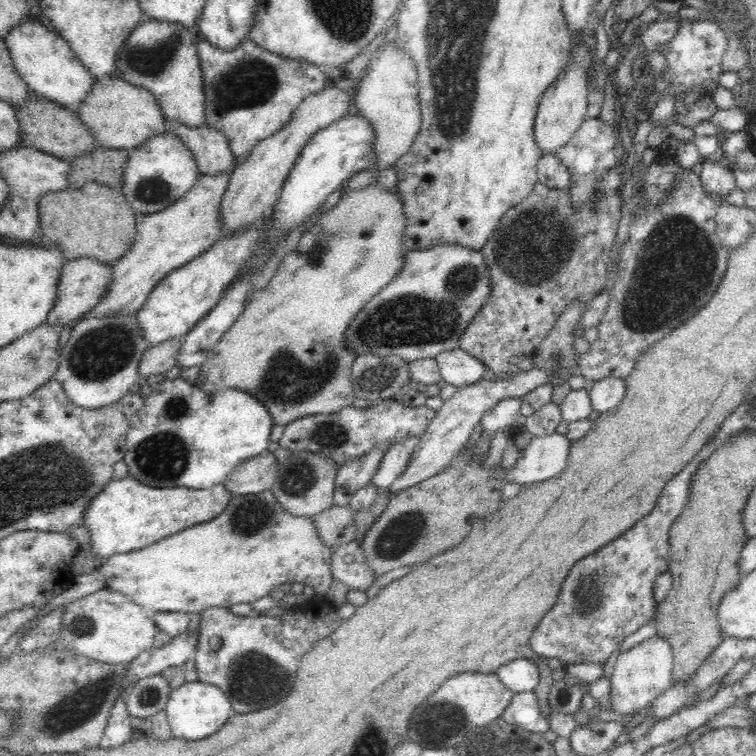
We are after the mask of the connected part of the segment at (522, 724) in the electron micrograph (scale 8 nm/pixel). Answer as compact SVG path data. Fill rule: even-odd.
M533 691L513 693L510 704L500 714L502 720L531 733L543 733L549 728L546 718L540 713Z

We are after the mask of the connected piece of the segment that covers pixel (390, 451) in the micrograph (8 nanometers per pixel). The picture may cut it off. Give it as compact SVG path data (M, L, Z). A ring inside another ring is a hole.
M410 437L408 440L389 446L368 484L374 485L376 488L388 490L389 486L405 469L418 443L418 437Z

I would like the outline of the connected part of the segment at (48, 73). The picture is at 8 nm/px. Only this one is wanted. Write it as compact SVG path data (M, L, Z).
M29 20L14 27L4 41L18 74L32 95L77 112L77 108L85 101L96 81L60 34L49 30L36 20Z

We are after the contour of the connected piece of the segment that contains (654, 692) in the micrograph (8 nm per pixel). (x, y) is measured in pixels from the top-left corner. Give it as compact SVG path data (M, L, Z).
M657 634L644 639L635 646L621 651L613 666L611 680L611 703L618 714L636 714L673 684L672 645Z

